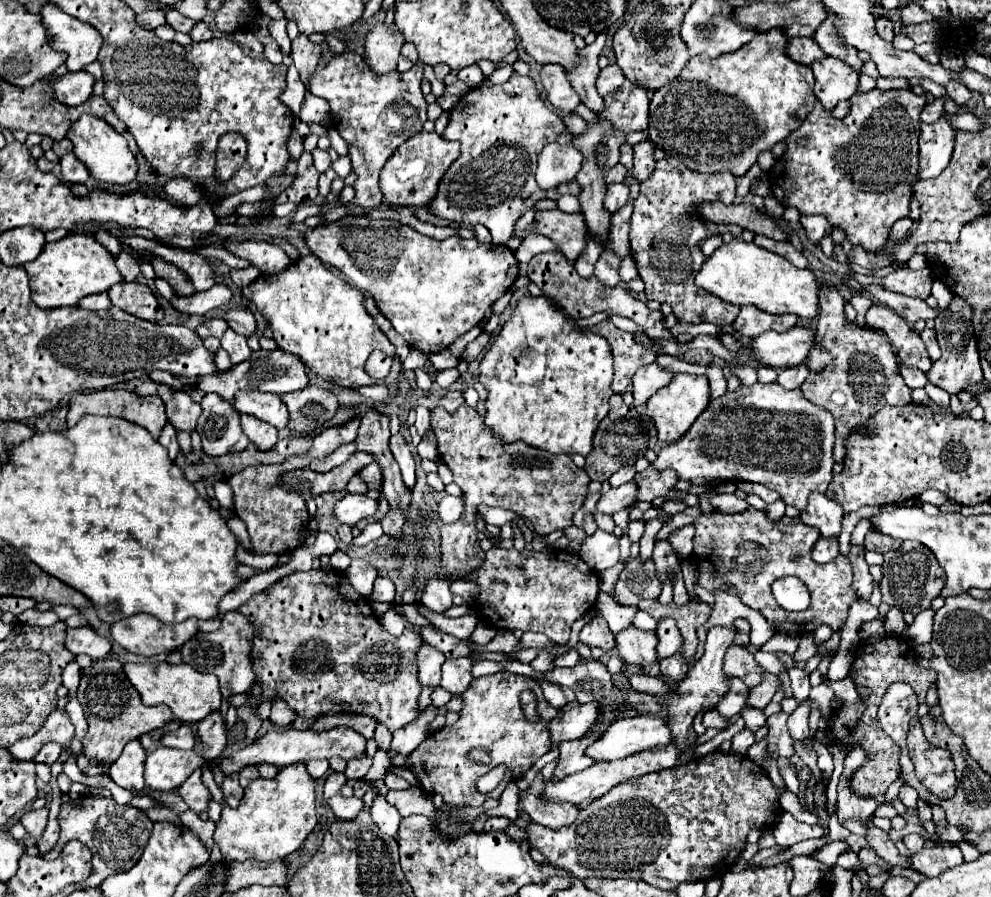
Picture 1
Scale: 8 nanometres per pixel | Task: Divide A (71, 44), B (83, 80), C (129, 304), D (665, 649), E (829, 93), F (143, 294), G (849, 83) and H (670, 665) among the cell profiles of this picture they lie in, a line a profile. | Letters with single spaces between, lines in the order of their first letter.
A
B
C F
D
E G
H

